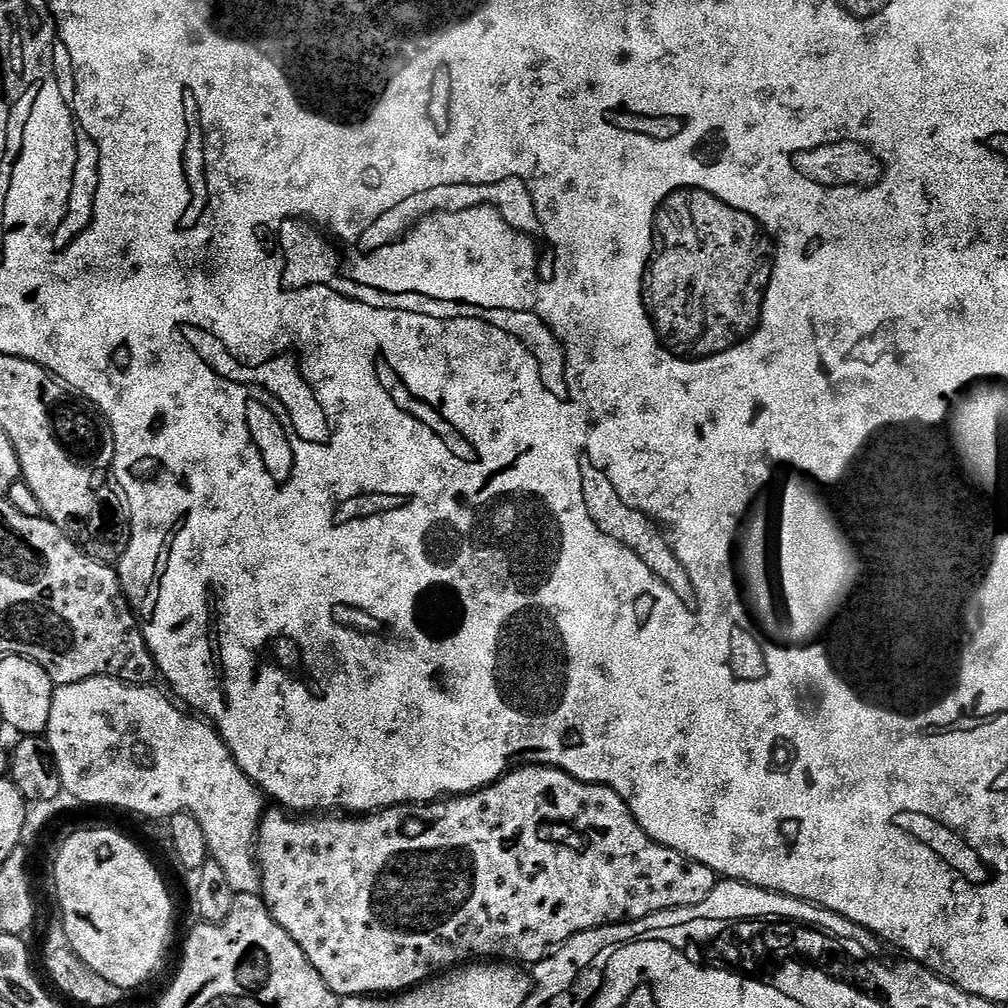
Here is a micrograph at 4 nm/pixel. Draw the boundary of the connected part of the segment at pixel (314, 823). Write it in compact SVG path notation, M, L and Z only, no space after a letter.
M543 766L517 767L487 788L479 788L462 796L441 798L426 804L398 804L395 808L382 808L378 812L359 816L320 814L315 818L297 818L279 806L269 807L260 822L258 863L264 903L278 926L282 926L282 930L286 930L286 934L298 942L308 961L315 966L318 974L322 974L326 986L330 986L338 998L399 994L469 962L515 962L521 966L535 966L567 940L586 930L603 928L605 924L644 920L672 908L698 906L710 898L718 883L716 873L706 866L654 842L646 830L638 826L634 814L614 789L604 784L587 784L560 768Z

